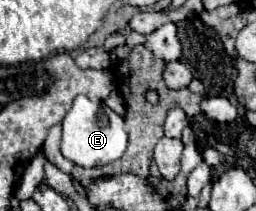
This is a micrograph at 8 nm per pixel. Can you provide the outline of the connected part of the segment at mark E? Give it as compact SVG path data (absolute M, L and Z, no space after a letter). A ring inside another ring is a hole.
M78 95L74 105L62 119L62 155L74 165L92 169L118 161L128 145L128 133L124 131L124 119L116 115L106 103L94 103L86 95Z

